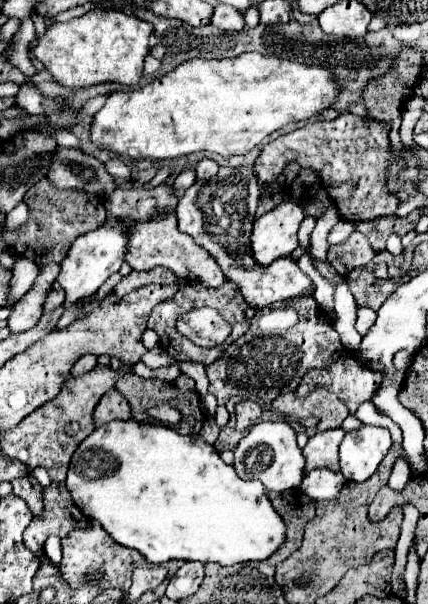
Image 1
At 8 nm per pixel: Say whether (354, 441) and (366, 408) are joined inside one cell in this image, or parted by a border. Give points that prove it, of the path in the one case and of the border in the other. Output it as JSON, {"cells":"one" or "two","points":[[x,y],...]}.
{"cells":"two","points":[[363,425],[375,425],[387,428],[387,430],[389,430],[392,436],[392,445]]}

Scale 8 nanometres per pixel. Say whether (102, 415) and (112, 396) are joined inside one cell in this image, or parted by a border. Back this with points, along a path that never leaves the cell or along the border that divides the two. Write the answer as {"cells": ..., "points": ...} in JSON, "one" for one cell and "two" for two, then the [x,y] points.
{"cells":"one","points":[[108,405]]}

